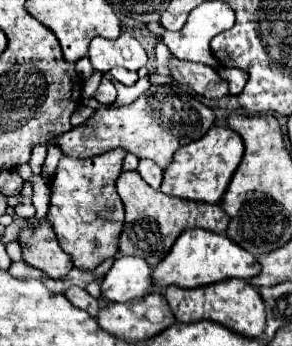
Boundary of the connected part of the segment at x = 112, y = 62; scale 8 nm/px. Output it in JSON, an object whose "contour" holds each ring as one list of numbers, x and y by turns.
{"contour":[[122,33,118,39,94,37,90,41,88,57,92,61,92,67,102,73,110,71,112,67,138,71,148,61,144,47,130,33]]}

